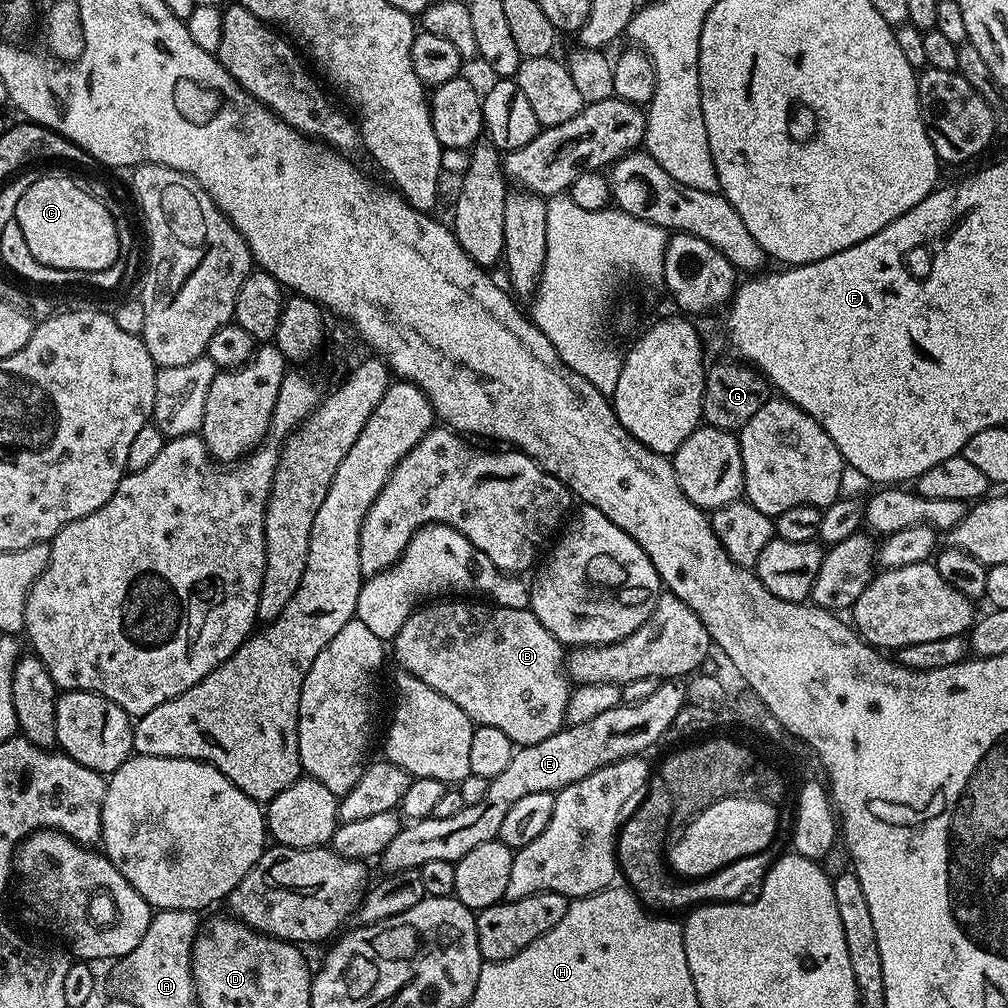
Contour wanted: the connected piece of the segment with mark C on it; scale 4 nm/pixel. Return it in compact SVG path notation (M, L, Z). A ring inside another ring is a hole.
M68 176L33 179L30 190L18 201L16 221L22 226L22 238L26 238L30 254L34 254L38 262L73 270L98 271L110 267L118 258L118 234L110 210L99 195L91 196Z

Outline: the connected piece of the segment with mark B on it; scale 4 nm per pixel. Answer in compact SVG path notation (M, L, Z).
M448 598L443 602L428 602L423 606L417 607L416 611L410 614L410 618L406 618L406 622L402 622L402 630L398 630L396 639L391 641L390 648L391 651L392 648L396 651L397 662L410 675L414 676L412 678L415 681L430 686L434 690L438 690L438 694L446 694L446 698L450 698L450 702L462 706L465 714L472 719L473 725L484 725L502 730L502 733L506 734L507 738L512 740L516 746L542 742L542 738L550 738L550 734L559 732L566 724L564 715L568 709L570 681L566 671L565 645L561 644L558 638L554 638L554 634L550 634L550 630L546 630L546 626L542 626L542 622L538 622L536 615L528 608L510 610L509 608L497 608L491 602L467 604L468 602L464 598Z

